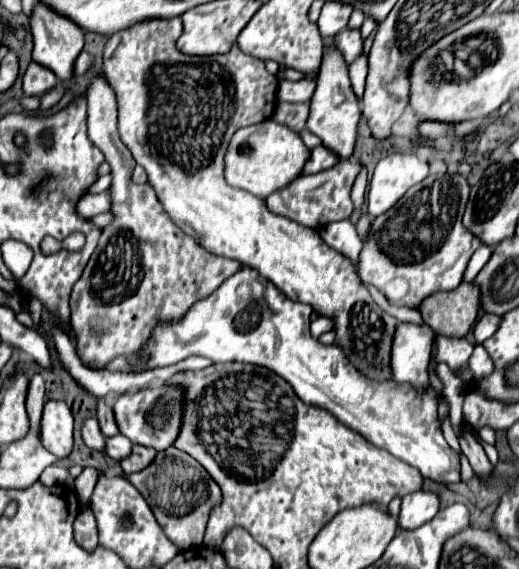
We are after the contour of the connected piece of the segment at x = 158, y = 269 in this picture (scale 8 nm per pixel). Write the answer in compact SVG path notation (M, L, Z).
M93 79L89 93L87 93L87 125L89 125L89 139L103 151L105 161L111 165L111 225L101 229L99 245L85 265L77 285L71 291L71 329L75 333L75 349L77 357L87 369L101 371L105 369L115 357L123 355L131 361L131 365L143 365L143 357L139 357L141 347L151 339L155 325L171 323L183 319L187 309L195 301L209 297L229 275L233 275L241 263L225 257L217 257L207 253L203 247L197 245L189 235L185 235L163 211L161 203L157 201L155 191L149 183L135 185L131 181L131 173L135 167L135 159L131 157L129 149L121 143L117 133L117 103L115 93L105 79Z

